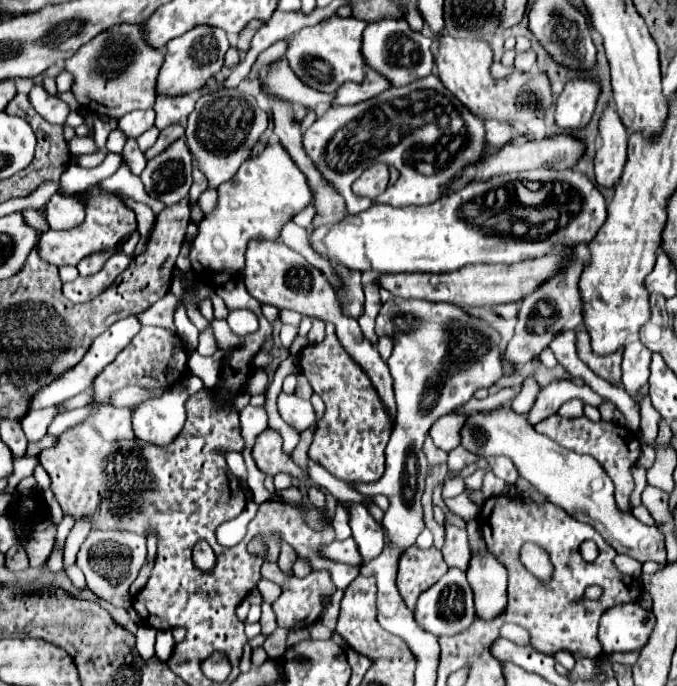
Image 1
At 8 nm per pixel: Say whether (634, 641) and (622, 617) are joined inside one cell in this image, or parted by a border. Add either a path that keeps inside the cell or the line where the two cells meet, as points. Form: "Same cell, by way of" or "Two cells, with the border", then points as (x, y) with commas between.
Same cell, by way of (630, 641)

